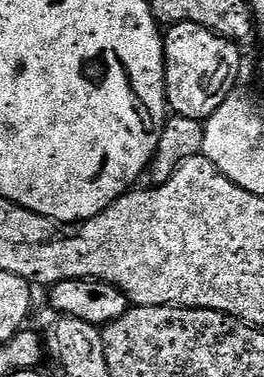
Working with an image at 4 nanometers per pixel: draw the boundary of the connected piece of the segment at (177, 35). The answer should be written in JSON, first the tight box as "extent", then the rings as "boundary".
{"extent":[163,22,241,120],"boundary":[[[194,22],[172,23],[164,31],[163,41],[165,43],[165,96],[168,109],[173,114],[208,120],[234,93],[233,85],[236,84],[237,73],[241,70],[241,54],[237,51],[238,43],[222,38],[215,31]]]}

